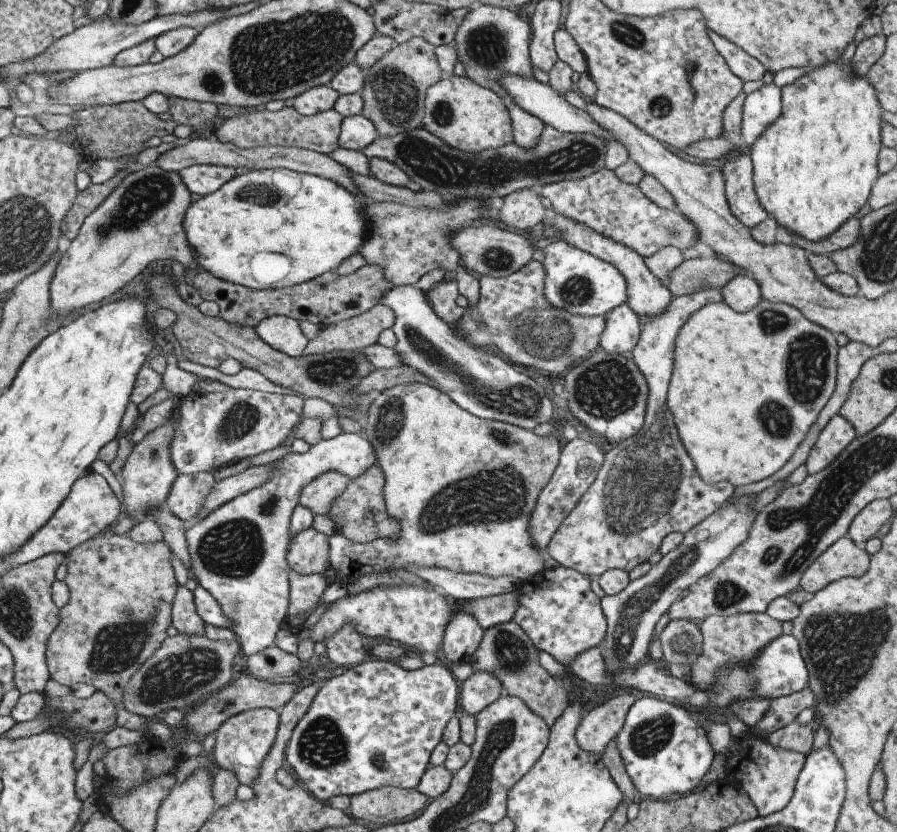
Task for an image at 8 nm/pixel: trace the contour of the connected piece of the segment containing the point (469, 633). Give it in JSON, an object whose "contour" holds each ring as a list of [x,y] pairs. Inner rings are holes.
{"contour":[[[456,609],[445,625],[440,650],[451,663],[468,660],[481,640],[482,631],[473,615]]]}

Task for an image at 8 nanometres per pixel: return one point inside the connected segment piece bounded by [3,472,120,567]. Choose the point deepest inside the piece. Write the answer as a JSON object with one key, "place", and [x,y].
{"place":[90,505]}

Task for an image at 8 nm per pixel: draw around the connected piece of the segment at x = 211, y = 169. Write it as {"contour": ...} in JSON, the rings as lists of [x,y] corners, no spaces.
{"contour":[[[198,164],[191,165],[178,172],[181,182],[193,194],[205,196],[215,192],[224,182],[234,177],[235,169],[233,167]]]}

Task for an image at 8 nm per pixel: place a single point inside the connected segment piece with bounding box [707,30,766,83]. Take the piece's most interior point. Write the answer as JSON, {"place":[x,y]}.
{"place":[745,67]}

